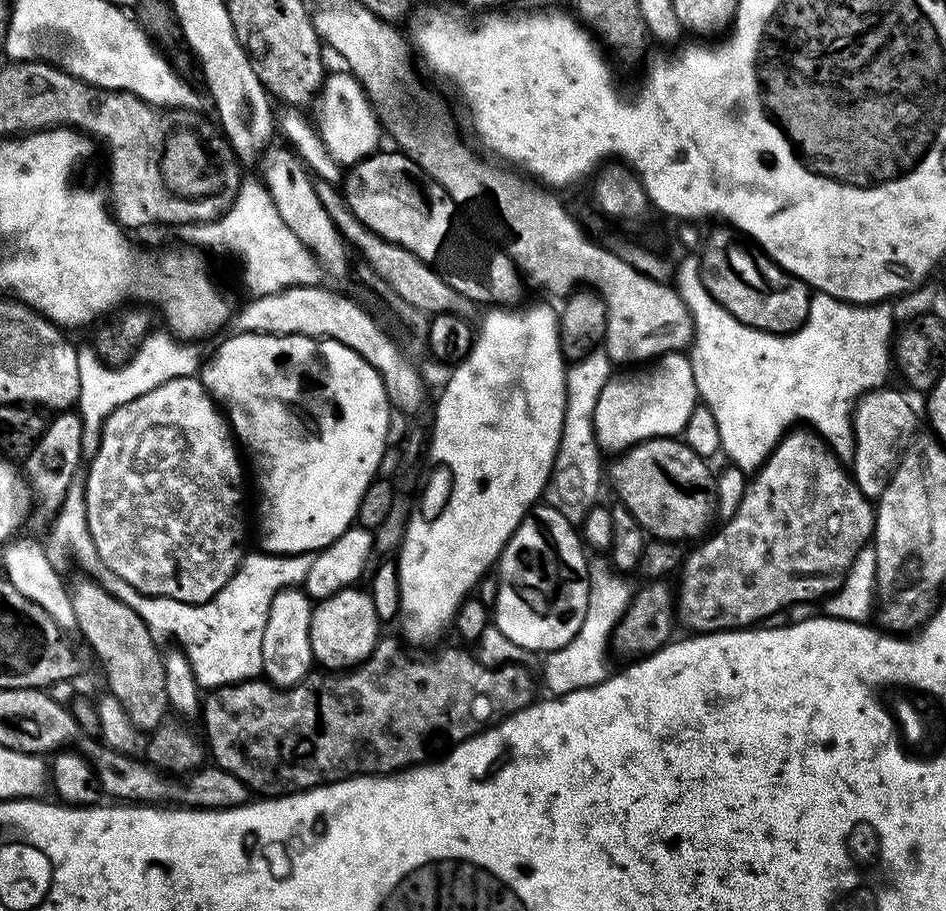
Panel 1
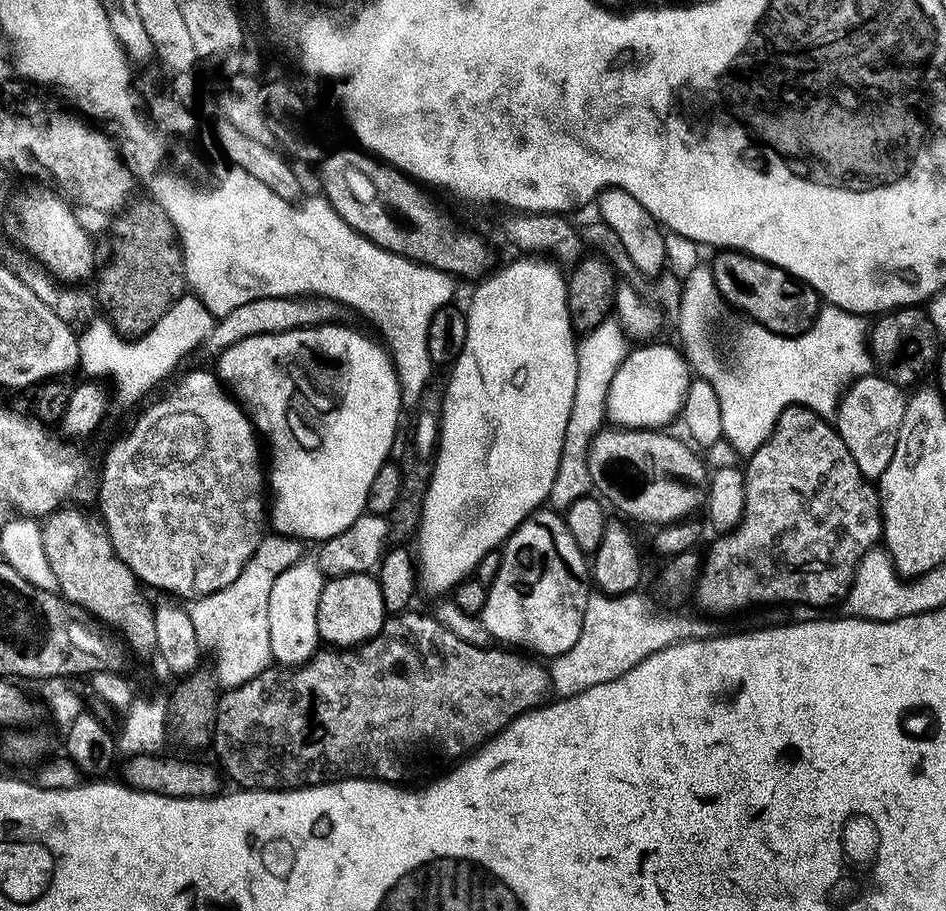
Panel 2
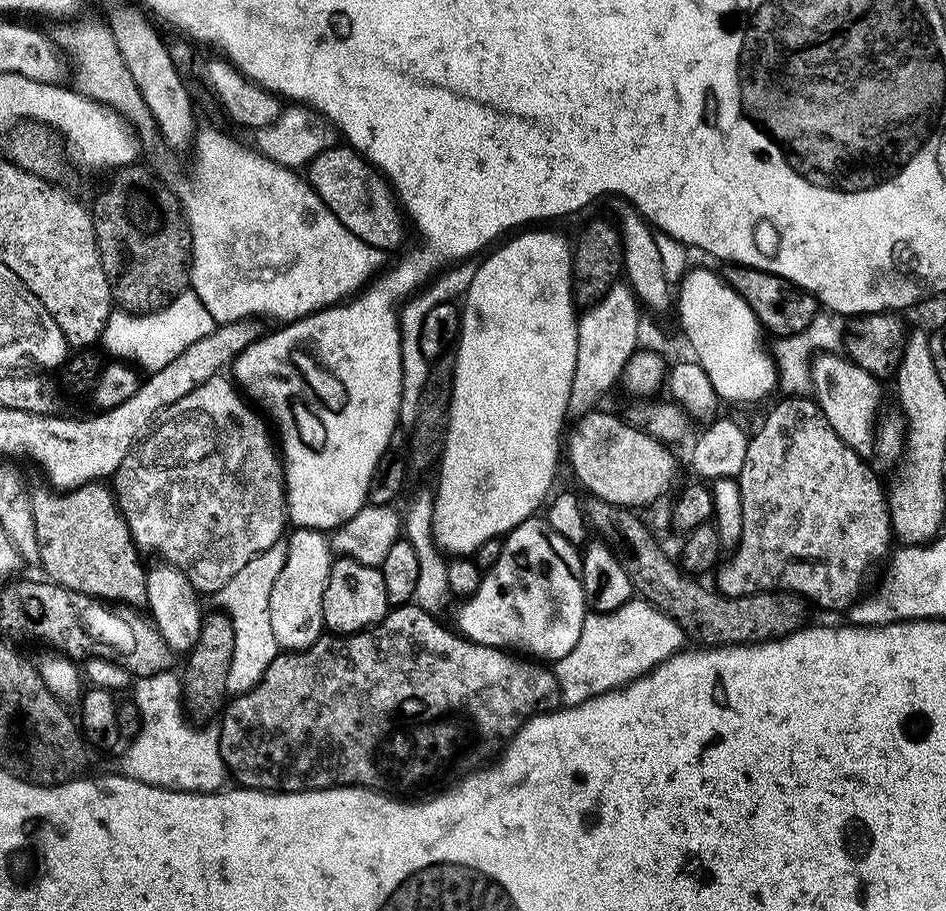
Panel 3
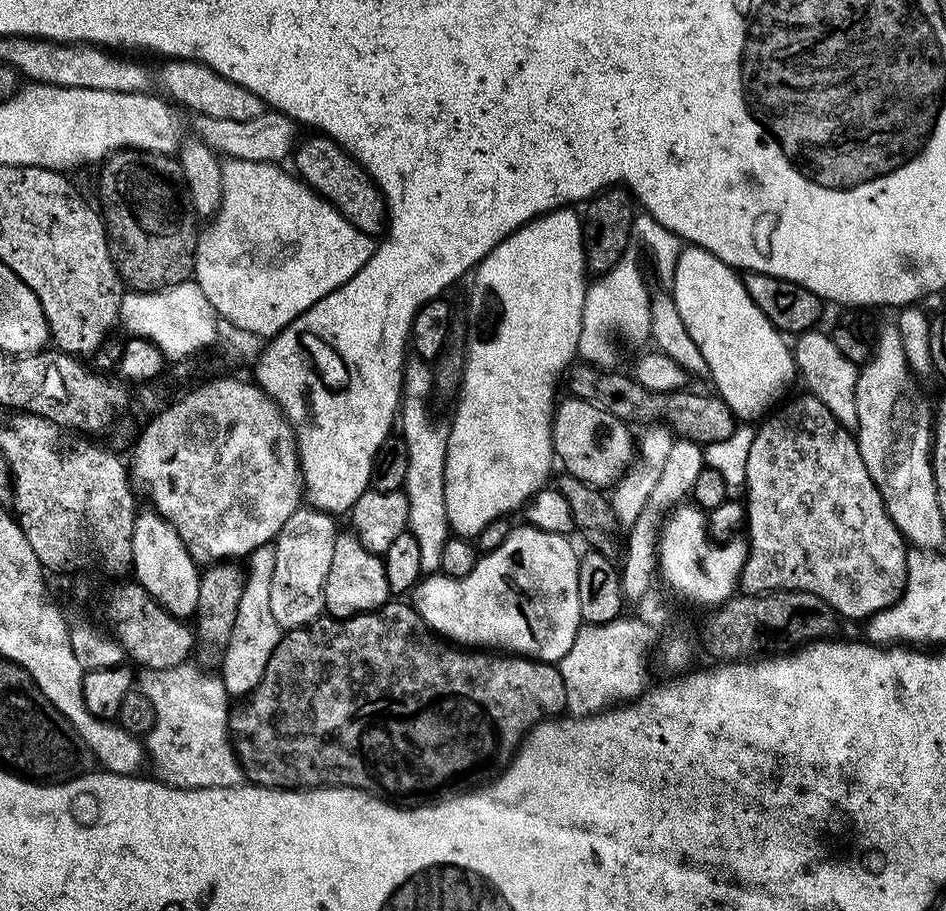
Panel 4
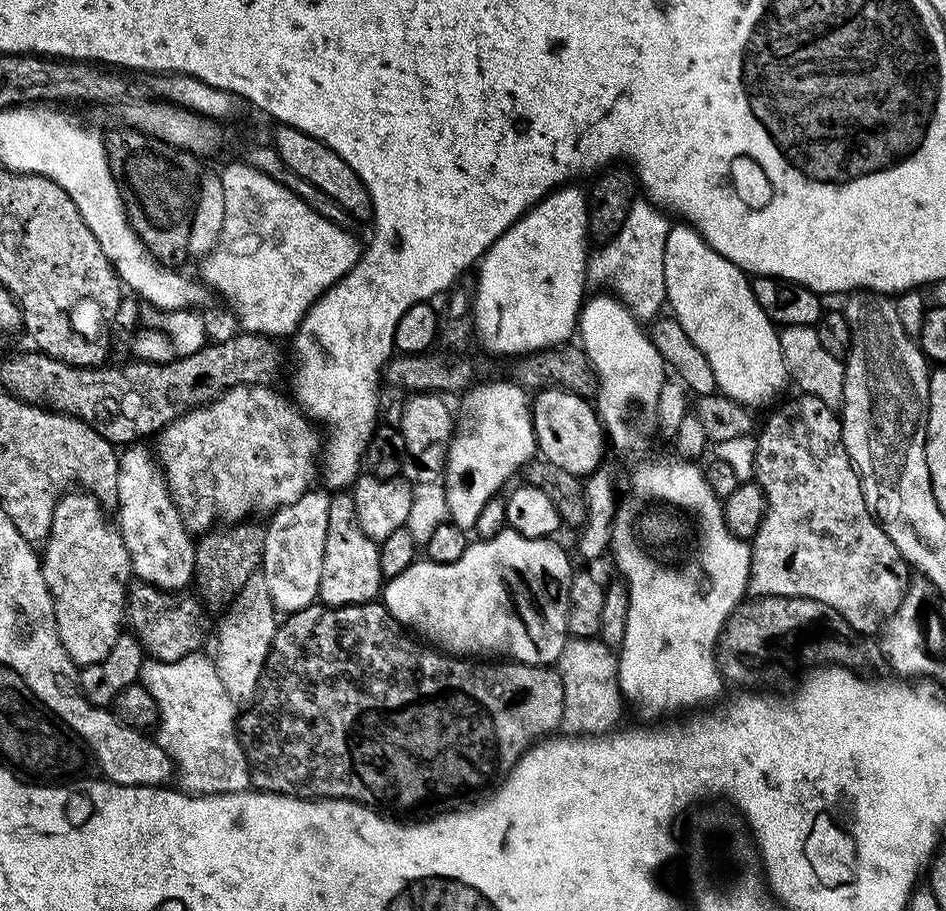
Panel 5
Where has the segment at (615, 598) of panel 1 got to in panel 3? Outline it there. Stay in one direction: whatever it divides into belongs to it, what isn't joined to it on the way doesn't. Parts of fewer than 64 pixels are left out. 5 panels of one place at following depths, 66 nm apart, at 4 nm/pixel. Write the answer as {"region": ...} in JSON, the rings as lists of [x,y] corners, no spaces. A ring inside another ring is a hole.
{"region":[[[633,598],[627,600],[618,610],[613,612],[592,612],[585,615],[582,634],[570,650],[561,660],[555,661],[554,671],[556,681],[560,687],[560,699],[565,705],[581,704],[590,698],[600,696],[603,692],[612,692],[616,688],[623,688],[631,680],[636,680],[652,671],[656,665],[668,660],[685,647],[684,643],[689,643],[690,637],[674,618],[655,608],[643,598]]]}

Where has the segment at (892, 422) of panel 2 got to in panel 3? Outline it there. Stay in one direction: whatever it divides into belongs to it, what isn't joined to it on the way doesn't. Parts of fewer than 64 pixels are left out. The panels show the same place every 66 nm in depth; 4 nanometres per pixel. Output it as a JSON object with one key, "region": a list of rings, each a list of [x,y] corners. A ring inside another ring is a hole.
{"region":[[[826,350],[813,357],[811,380],[814,398],[834,432],[859,456],[871,457],[875,453],[876,441],[874,420],[882,396],[879,379],[845,355]]]}

